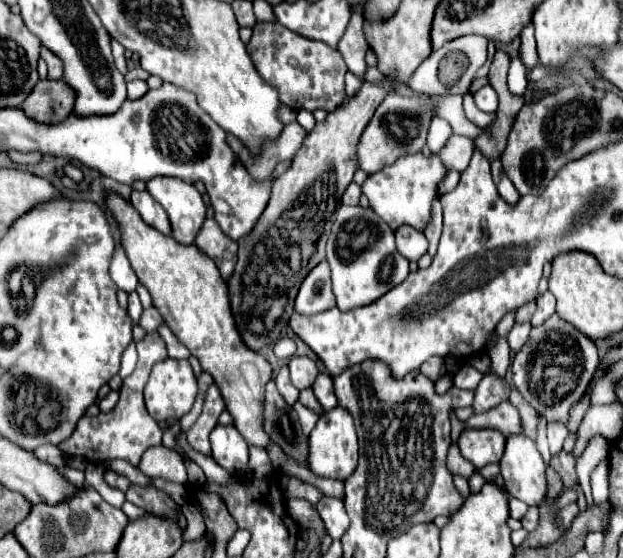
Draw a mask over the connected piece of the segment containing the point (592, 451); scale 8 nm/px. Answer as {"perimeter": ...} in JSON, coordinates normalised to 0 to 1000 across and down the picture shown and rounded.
{"perimeter":[[[955,780],[949,783],[942,805],[936,808],[936,815],[926,823],[926,851],[929,851],[929,862],[933,862],[933,876],[942,891],[942,909],[952,905],[952,894],[949,894],[949,873],[945,873],[945,851],[949,844],[974,819],[974,787],[968,780]]]}

